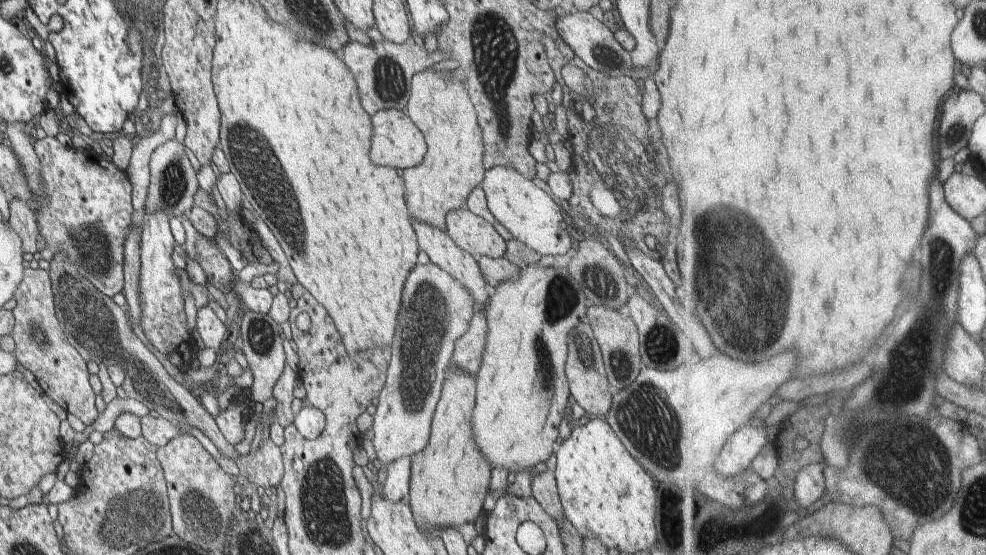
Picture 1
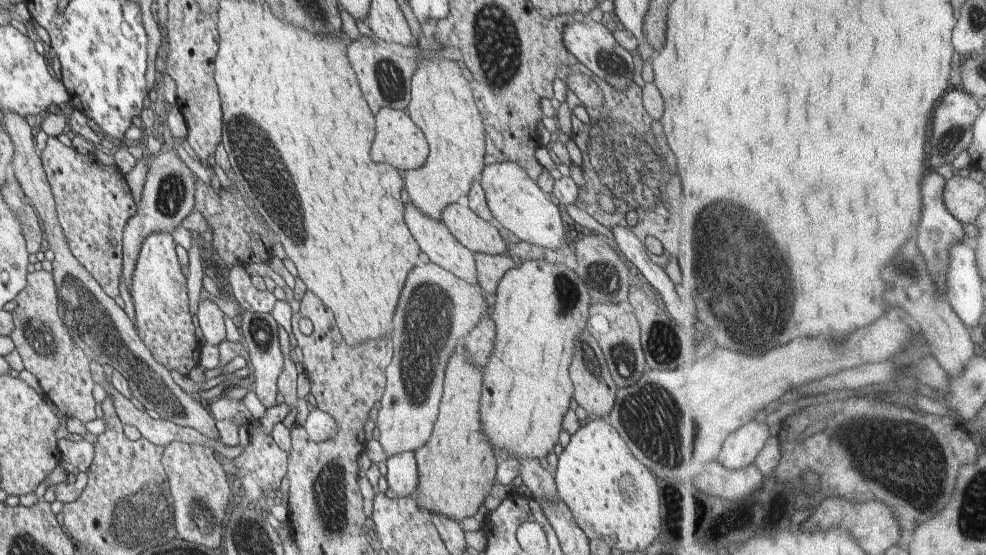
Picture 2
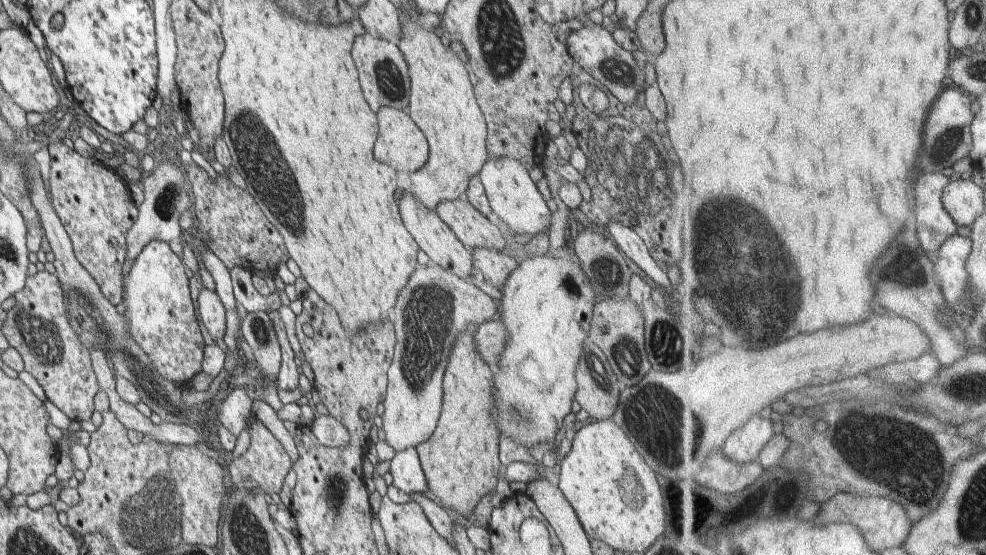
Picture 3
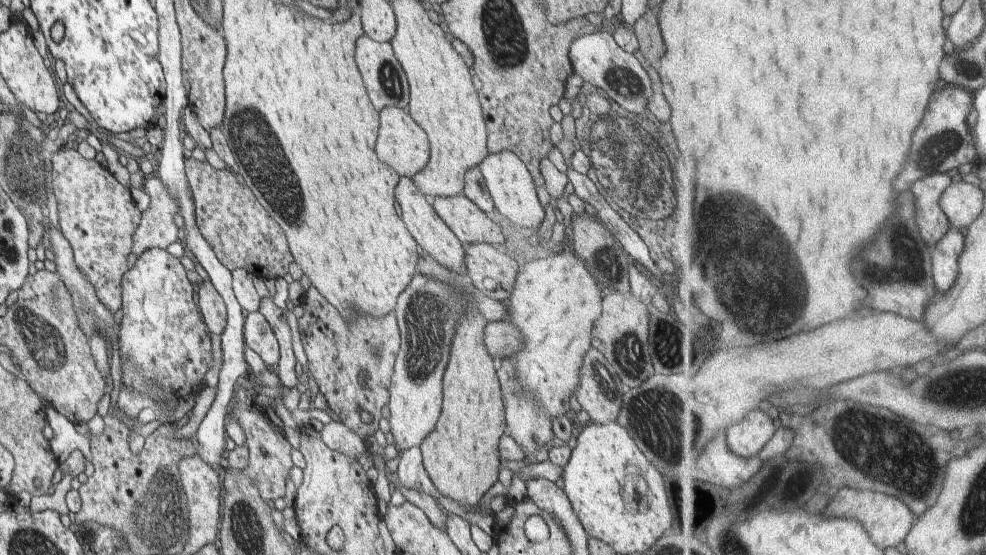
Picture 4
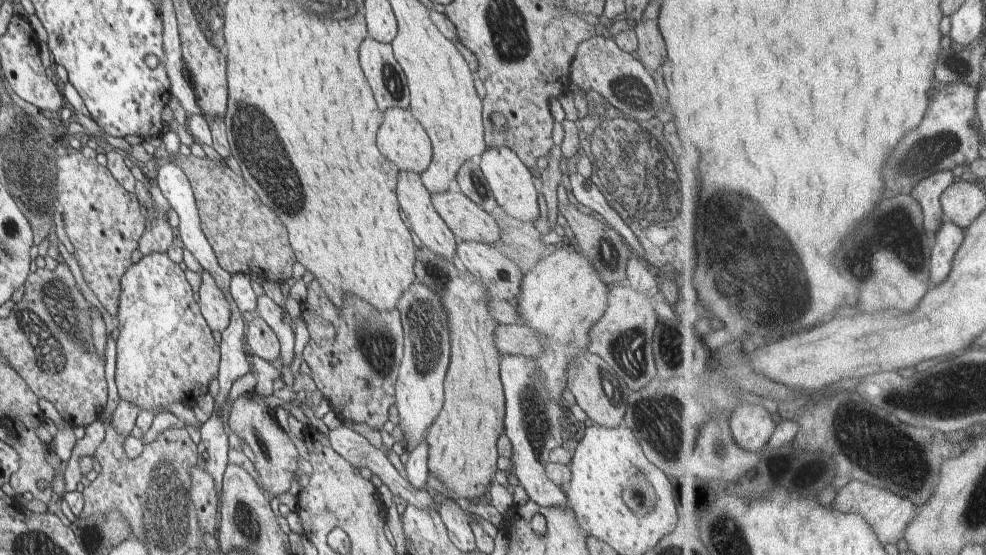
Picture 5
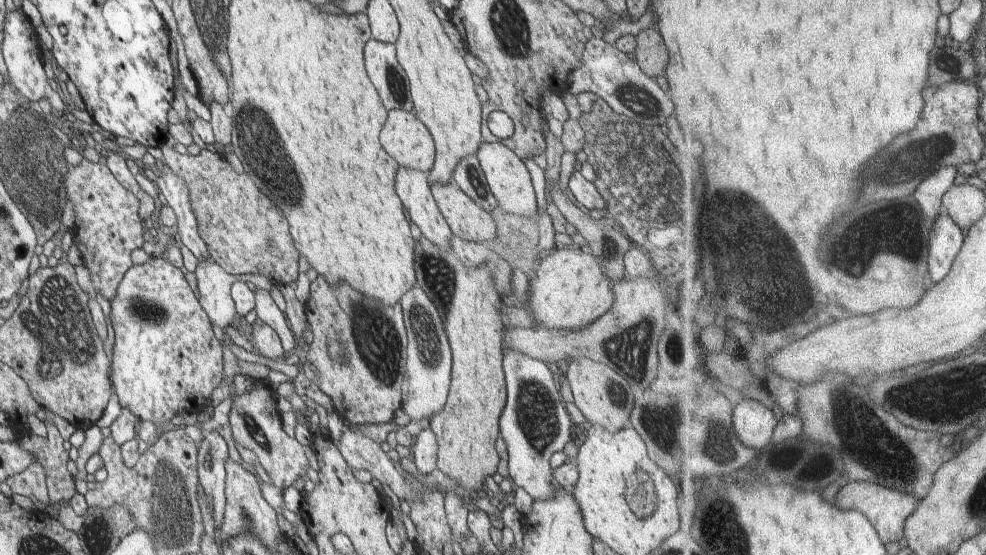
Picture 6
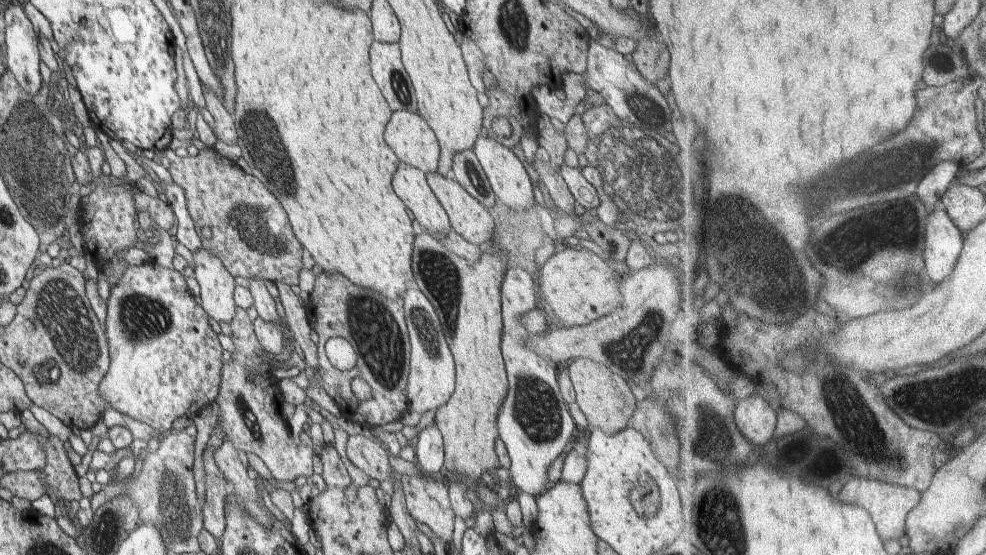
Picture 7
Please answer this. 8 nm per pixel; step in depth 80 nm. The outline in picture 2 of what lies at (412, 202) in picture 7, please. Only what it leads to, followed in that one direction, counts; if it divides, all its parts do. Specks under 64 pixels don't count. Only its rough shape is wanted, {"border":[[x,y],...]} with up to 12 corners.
{"border":[[406,204],[406,224],[438,266],[478,286],[474,253],[440,219]]}

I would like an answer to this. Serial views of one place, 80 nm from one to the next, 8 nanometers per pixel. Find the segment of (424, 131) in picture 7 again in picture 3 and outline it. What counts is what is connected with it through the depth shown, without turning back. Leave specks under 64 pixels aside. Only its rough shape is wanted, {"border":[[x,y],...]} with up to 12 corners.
{"border":[[380,108],[373,155],[416,172],[429,144],[406,110]]}

